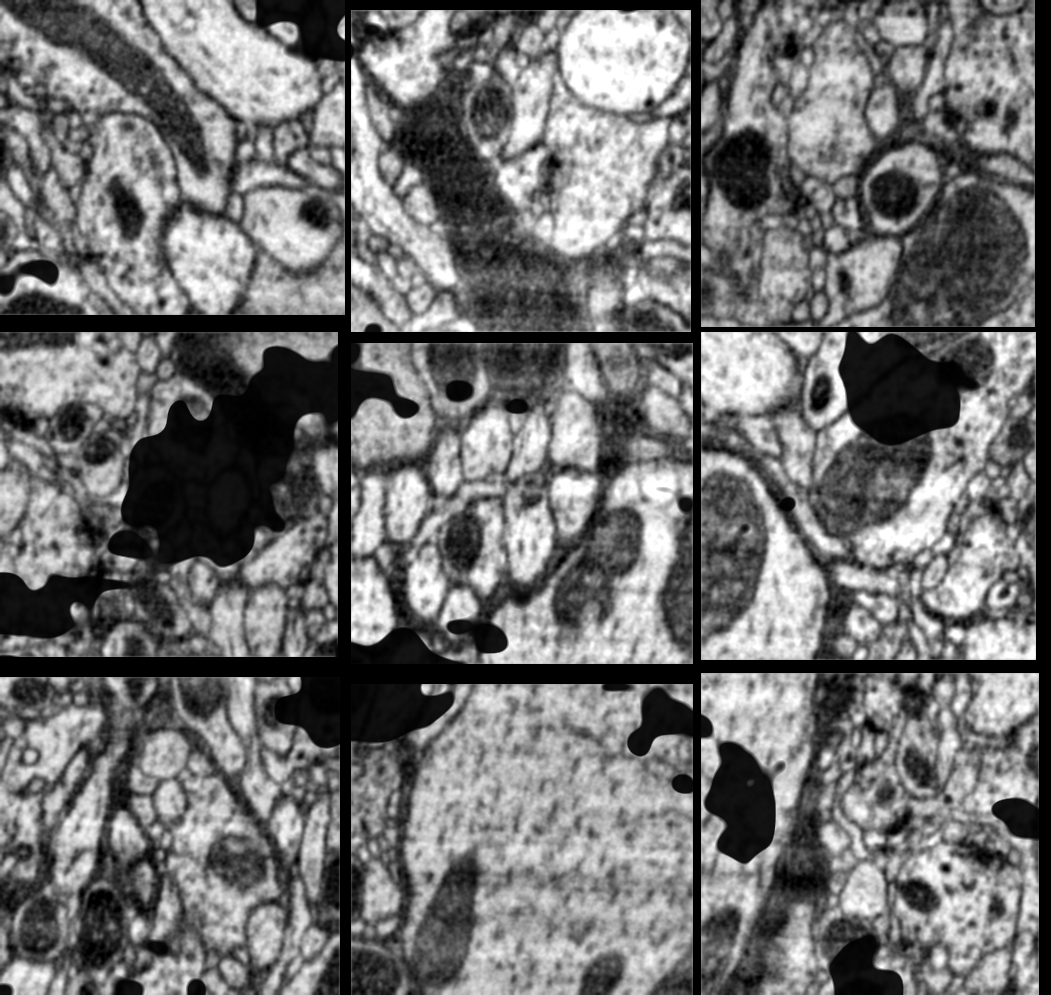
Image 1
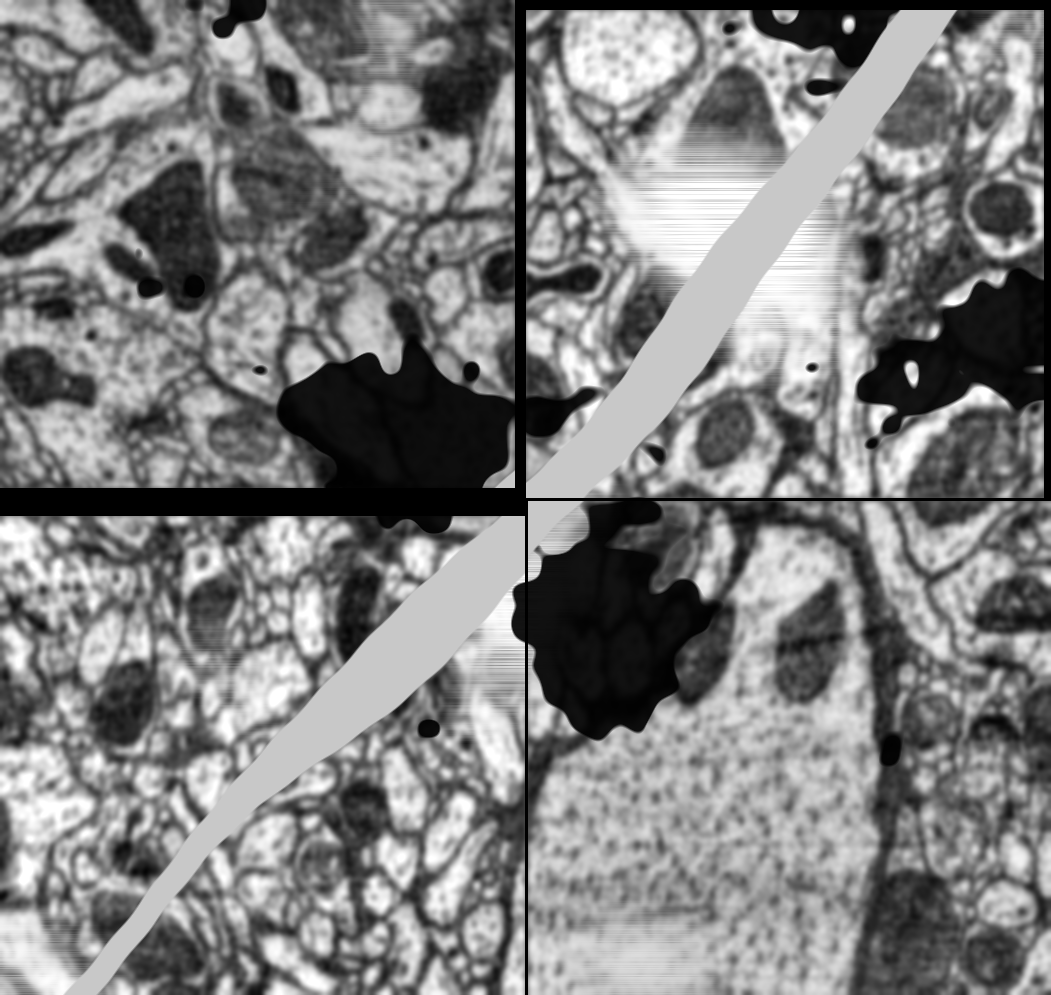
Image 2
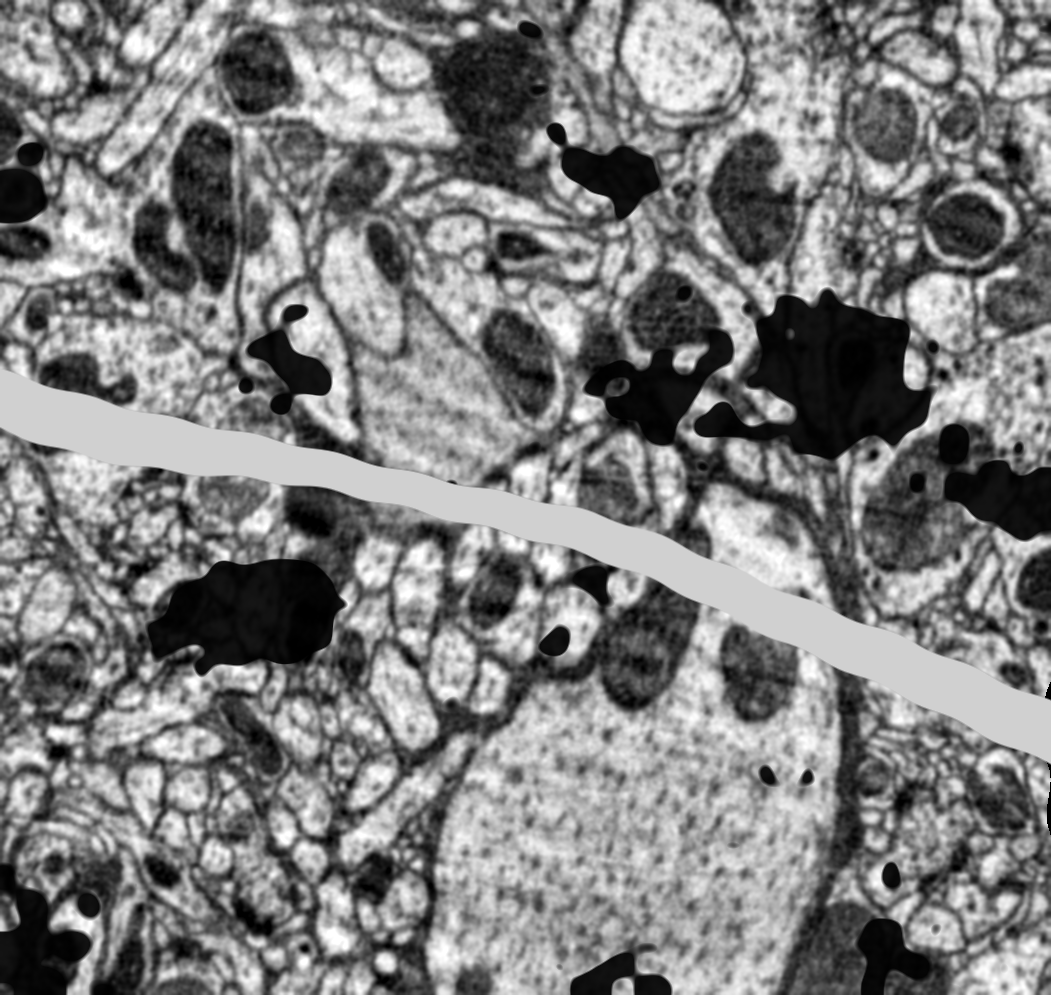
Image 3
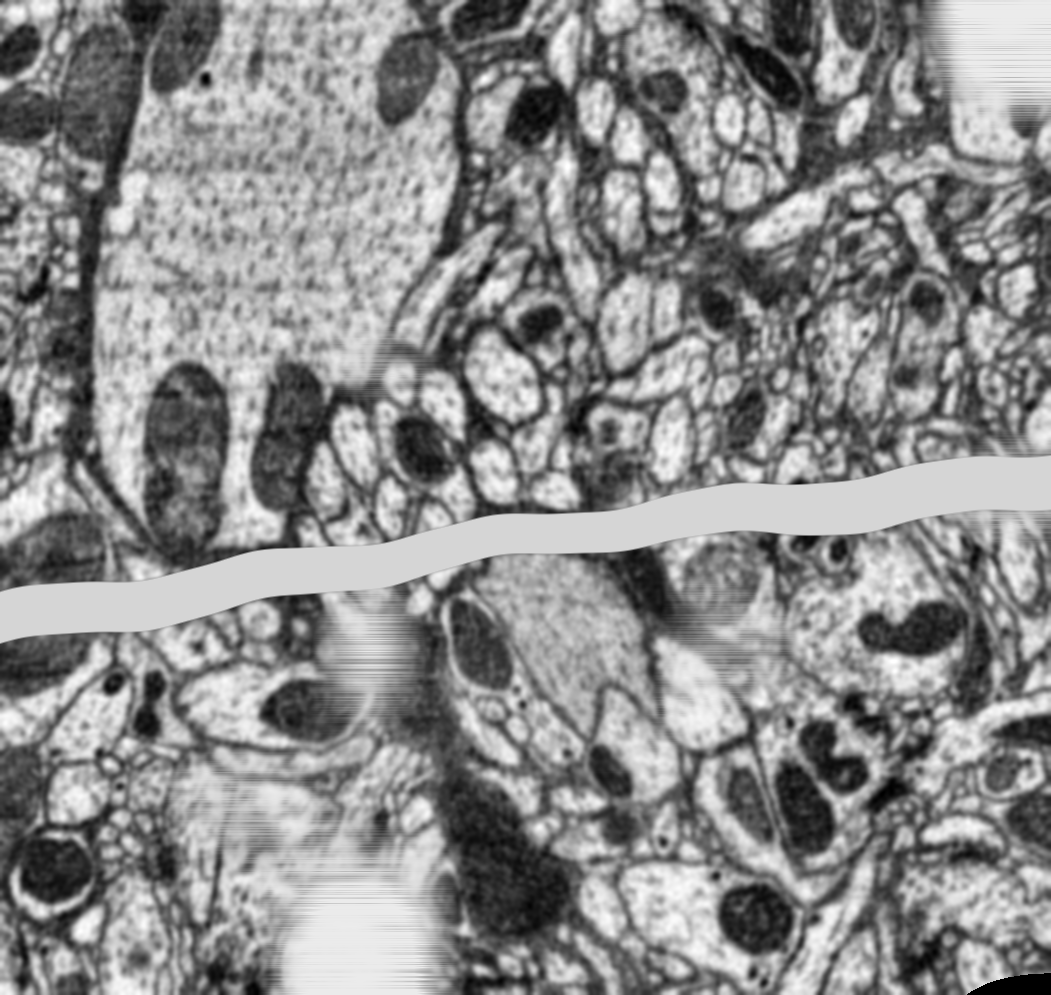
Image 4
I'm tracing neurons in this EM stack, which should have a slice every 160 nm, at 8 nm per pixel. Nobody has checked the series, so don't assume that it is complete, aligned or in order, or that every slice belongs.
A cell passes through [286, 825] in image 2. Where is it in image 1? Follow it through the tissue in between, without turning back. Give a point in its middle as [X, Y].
[165, 757]

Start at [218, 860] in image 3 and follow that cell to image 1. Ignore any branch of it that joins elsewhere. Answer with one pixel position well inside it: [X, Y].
[169, 798]

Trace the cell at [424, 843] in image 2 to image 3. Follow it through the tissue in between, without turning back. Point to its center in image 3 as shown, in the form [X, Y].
[377, 776]

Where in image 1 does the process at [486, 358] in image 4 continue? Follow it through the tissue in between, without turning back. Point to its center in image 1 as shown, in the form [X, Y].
[360, 598]

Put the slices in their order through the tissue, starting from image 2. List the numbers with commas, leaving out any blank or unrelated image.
2, 3, 4, 1

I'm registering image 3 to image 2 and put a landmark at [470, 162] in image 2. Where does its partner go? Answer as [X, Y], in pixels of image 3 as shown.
[493, 127]

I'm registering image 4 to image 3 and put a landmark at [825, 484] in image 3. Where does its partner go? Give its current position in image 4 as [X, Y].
[151, 569]

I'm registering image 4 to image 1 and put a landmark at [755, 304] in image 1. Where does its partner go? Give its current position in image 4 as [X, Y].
[182, 754]

